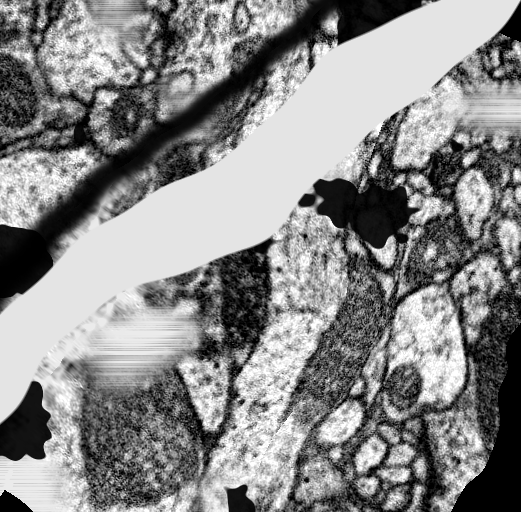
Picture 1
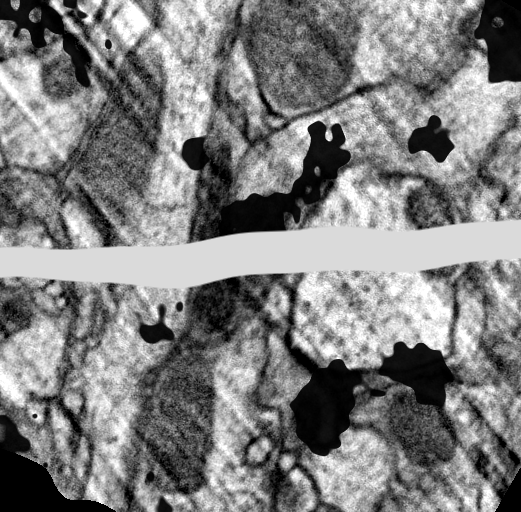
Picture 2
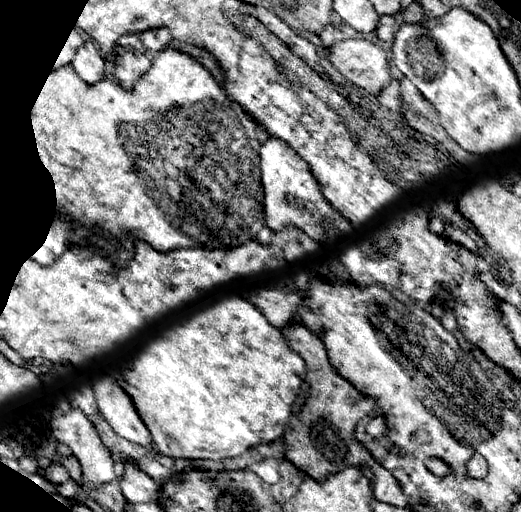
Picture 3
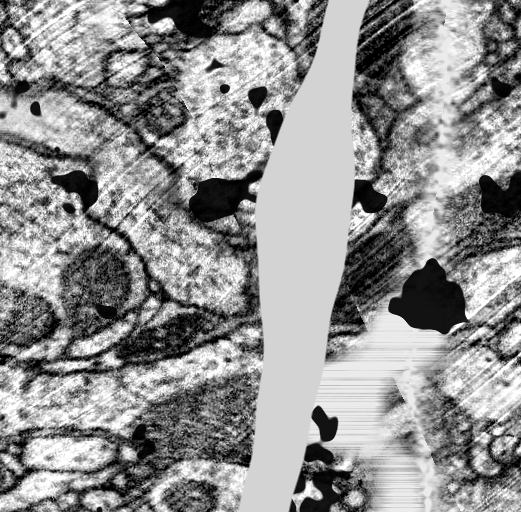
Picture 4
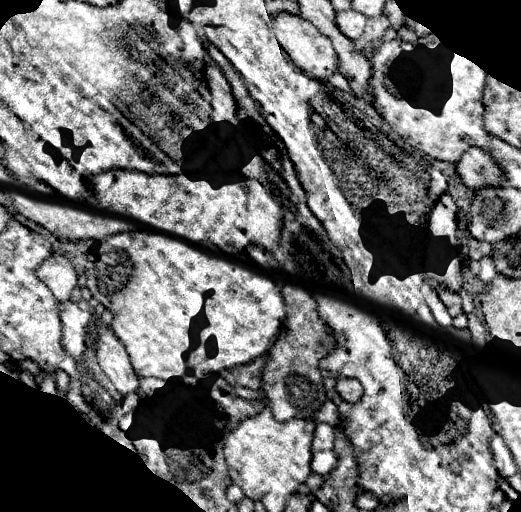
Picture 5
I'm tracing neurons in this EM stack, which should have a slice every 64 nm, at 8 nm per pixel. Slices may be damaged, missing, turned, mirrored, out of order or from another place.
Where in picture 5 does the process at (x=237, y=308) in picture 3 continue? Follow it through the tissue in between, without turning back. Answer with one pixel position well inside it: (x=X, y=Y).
(x=186, y=301)

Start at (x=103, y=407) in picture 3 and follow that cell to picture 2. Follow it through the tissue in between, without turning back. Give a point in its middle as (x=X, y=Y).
(x=469, y=331)

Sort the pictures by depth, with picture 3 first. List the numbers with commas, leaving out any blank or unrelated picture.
3, 1, 2, 5, 4

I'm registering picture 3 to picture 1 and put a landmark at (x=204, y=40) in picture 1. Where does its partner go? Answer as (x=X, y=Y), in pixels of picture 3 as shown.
(x=437, y=478)

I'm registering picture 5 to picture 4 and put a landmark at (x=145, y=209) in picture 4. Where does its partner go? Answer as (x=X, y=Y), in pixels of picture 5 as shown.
(x=161, y=217)

